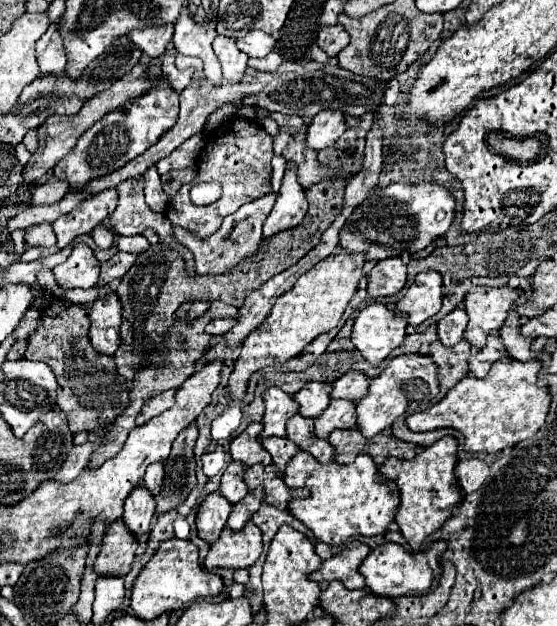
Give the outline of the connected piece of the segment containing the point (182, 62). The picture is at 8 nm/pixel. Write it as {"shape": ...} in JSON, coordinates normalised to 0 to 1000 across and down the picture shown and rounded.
{"shape":[[[320,85],[316,91],[316,107],[320,110],[348,110],[348,117],[359,117],[363,113],[363,104],[355,104],[355,94],[348,91],[330,91]]]}

